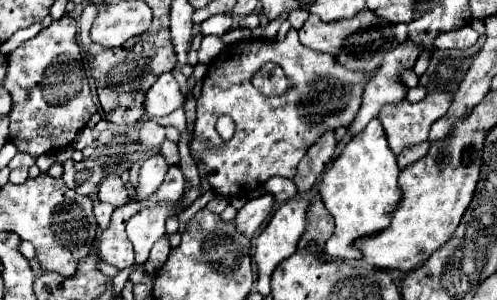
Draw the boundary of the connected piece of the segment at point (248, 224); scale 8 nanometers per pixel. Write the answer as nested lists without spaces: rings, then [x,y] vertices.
[[[269,193],[247,201],[243,205],[243,209],[237,211],[237,217],[235,217],[237,231],[241,235],[245,235],[247,239],[251,239],[257,233],[257,229],[261,227],[261,223],[269,217],[271,207],[273,207],[273,195],[269,195]]]

